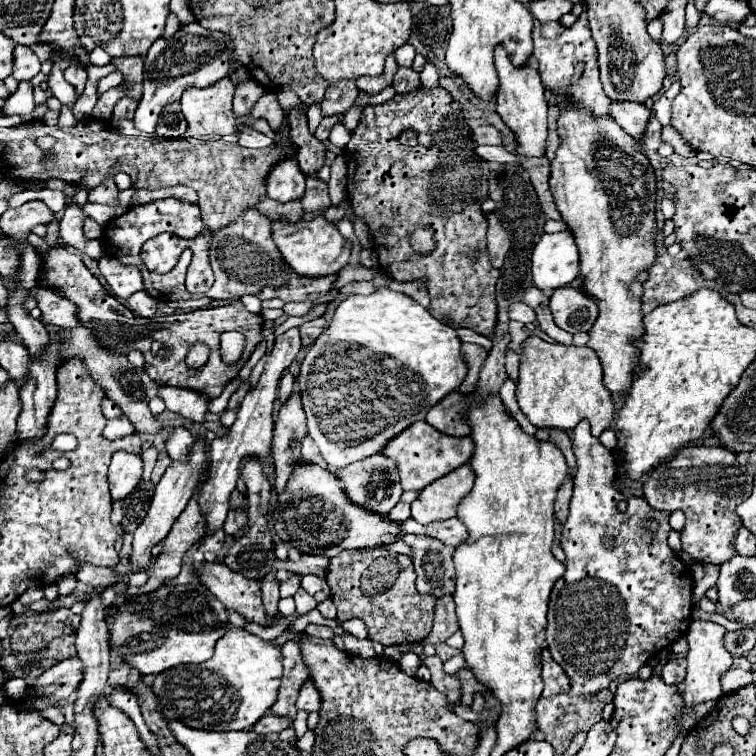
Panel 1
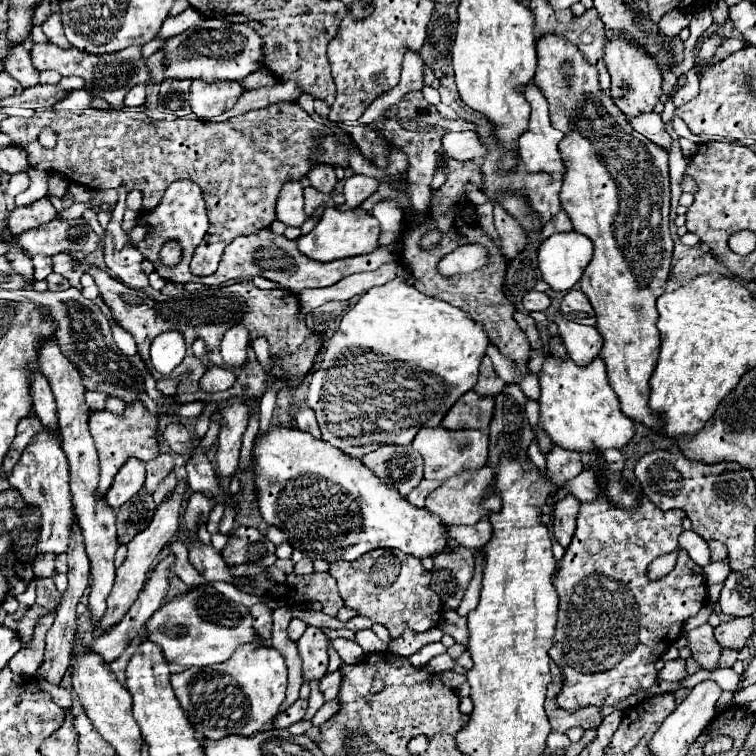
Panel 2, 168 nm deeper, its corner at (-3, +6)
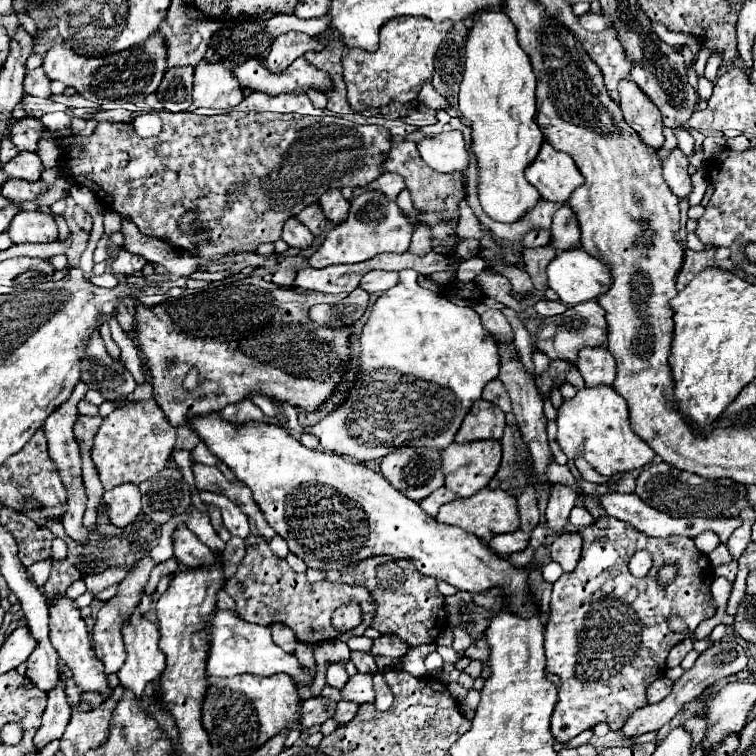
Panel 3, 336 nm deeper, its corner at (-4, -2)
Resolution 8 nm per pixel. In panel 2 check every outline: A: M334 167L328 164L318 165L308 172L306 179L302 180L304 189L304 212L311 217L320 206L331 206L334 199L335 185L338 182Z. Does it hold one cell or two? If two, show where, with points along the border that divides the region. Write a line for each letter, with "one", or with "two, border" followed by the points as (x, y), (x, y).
A: two, border (306, 178), (316, 189), (332, 195)

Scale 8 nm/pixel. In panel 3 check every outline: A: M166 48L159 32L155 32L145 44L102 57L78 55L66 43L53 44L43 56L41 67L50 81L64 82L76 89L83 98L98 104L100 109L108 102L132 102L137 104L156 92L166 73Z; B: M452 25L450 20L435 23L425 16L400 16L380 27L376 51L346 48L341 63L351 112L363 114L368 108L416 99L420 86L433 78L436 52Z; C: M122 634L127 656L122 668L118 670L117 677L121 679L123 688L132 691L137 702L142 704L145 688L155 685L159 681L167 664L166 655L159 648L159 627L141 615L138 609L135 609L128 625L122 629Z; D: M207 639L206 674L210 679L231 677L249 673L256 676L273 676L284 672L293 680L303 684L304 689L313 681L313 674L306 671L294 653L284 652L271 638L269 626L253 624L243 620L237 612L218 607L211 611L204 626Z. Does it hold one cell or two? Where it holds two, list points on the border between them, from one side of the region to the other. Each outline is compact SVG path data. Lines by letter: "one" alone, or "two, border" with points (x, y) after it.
A: one
B: one
C: one
D: one

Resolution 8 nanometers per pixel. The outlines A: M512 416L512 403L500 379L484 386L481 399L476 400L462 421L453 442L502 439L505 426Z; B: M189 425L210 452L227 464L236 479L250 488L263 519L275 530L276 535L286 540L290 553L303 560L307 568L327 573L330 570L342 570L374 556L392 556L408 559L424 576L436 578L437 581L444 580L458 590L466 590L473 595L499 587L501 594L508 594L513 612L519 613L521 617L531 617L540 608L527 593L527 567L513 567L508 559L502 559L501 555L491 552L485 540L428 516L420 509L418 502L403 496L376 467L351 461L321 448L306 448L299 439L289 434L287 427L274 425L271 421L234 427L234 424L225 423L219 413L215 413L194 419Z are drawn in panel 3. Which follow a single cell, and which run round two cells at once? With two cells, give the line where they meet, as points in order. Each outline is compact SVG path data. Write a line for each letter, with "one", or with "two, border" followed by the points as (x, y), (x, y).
A: two, border (481, 399), (483, 398), (494, 403), (508, 417)
B: one

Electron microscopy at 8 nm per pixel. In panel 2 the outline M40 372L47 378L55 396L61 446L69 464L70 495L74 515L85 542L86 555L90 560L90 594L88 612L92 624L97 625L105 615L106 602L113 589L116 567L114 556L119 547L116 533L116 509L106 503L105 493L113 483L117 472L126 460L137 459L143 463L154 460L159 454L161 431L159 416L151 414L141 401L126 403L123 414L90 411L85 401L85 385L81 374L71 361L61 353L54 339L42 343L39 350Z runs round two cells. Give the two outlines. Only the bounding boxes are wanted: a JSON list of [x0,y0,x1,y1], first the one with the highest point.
[[39,339,119,625],[89,401,161,497]]

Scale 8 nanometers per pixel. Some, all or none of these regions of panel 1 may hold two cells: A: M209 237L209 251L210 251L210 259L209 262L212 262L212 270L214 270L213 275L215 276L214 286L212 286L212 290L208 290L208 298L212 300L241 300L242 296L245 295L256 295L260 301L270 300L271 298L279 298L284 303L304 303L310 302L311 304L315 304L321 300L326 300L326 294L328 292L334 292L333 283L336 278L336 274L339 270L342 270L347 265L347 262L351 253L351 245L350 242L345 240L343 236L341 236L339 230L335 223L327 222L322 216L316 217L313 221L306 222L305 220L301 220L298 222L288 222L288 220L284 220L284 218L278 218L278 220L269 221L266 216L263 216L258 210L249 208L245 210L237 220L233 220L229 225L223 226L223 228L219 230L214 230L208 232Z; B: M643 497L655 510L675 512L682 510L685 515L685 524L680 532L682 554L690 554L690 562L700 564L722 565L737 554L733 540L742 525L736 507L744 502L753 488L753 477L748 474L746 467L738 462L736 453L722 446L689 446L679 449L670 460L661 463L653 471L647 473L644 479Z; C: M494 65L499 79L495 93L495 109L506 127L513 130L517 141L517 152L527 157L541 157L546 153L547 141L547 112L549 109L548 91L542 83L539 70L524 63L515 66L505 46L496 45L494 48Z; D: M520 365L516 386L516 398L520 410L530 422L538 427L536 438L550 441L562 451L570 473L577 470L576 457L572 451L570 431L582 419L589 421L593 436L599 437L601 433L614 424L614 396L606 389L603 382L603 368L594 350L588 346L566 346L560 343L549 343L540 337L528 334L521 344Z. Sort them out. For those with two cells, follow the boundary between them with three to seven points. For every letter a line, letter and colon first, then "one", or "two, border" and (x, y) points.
A: two, border (271, 222), (270, 237), (283, 261), (296, 273), (306, 277), (335, 275)
B: one
C: one
D: two, border (538, 427), (557, 427), (569, 432)

